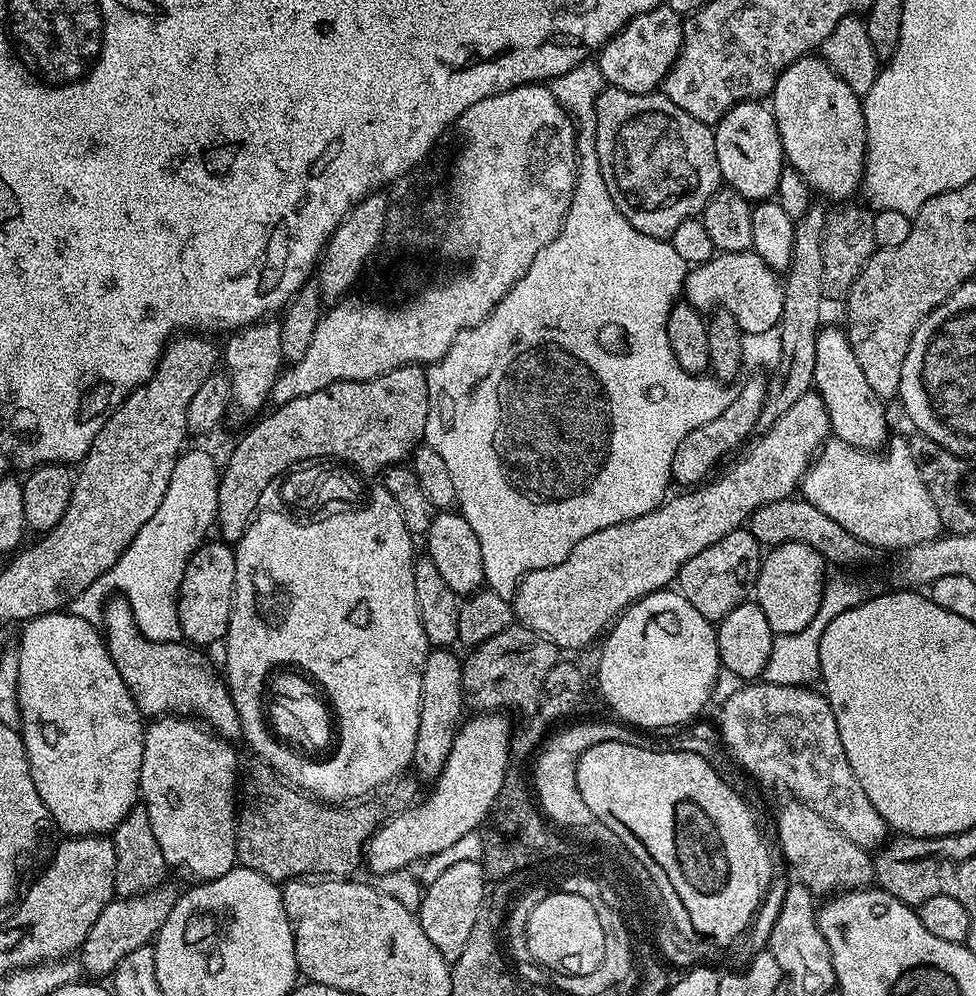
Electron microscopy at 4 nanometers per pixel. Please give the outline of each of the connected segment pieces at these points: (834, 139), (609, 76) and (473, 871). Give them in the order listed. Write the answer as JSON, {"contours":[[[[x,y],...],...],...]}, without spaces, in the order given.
{"contours":[[[[809,54],[799,56],[790,66],[786,66],[786,70],[782,70],[782,74],[778,78],[778,82],[773,86],[770,93],[770,107],[772,109],[772,117],[778,126],[778,134],[782,138],[782,150],[784,151],[784,159],[798,174],[802,174],[804,181],[810,185],[813,193],[817,197],[825,196],[828,200],[836,200],[832,202],[844,202],[861,191],[864,182],[864,159],[868,153],[868,143],[866,142],[866,118],[864,117],[864,106],[861,97],[854,94],[854,90],[850,90],[850,86],[846,86],[846,82],[842,82],[842,78],[837,74],[830,65],[819,55]]],[[[666,2],[646,14],[638,14],[619,34],[609,38],[598,53],[605,85],[630,94],[656,92],[682,50],[684,22],[685,17],[679,16]]],[[[481,861],[457,862],[443,874],[438,874],[438,878],[434,878],[434,882],[427,885],[423,893],[418,913],[420,925],[422,930],[426,930],[426,938],[430,938],[434,950],[438,950],[438,954],[445,956],[449,962],[456,961],[462,954],[474,930],[479,911],[486,903],[484,880],[486,881],[486,873]]]]}

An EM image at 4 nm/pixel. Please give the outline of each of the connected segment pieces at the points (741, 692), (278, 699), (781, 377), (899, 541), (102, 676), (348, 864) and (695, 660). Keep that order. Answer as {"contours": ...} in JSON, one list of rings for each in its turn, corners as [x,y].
{"contours":[[[[763,682],[745,683],[737,692],[730,693],[728,701],[721,706],[718,729],[724,747],[747,775],[755,778],[761,785],[777,784],[778,787],[785,788],[801,804],[810,806],[818,814],[822,814],[826,822],[842,830],[842,834],[846,834],[850,842],[875,850],[890,836],[888,823],[882,818],[882,814],[878,814],[878,810],[874,810],[874,802],[866,798],[862,782],[858,782],[858,778],[854,778],[854,770],[850,770],[846,750],[842,750],[842,734],[838,734],[838,722],[834,722],[834,710],[830,710],[830,702],[824,697],[823,691],[813,690],[808,686],[795,688]]],[[[272,668],[270,670],[270,678],[264,688],[266,688],[266,704],[268,708],[268,720],[264,720],[266,730],[271,735],[272,745],[277,748],[282,748],[286,752],[292,753],[297,760],[303,760],[307,764],[329,764],[335,752],[335,746],[332,740],[336,734],[334,729],[330,728],[334,714],[326,708],[326,704],[322,704],[320,696],[314,696],[318,690],[316,678],[312,674],[304,674],[300,668]]],[[[813,206],[803,218],[796,221],[794,234],[794,254],[783,277],[784,297],[782,298],[782,314],[779,329],[782,338],[782,354],[780,362],[771,371],[766,380],[766,395],[764,405],[756,419],[755,431],[763,434],[802,398],[802,394],[813,391],[814,385],[814,346],[816,334],[822,327],[820,307],[826,303],[824,287],[822,286],[822,237],[824,237],[825,209]]],[[[893,435],[883,450],[855,448],[829,439],[808,467],[802,496],[850,534],[876,550],[912,548],[941,535],[940,511],[914,462],[905,437]]],[[[68,610],[51,612],[45,616],[39,616],[27,621],[23,625],[24,633],[20,636],[18,643],[18,706],[20,707],[20,723],[18,731],[24,740],[26,758],[30,762],[30,774],[34,778],[34,786],[38,790],[38,798],[50,810],[52,823],[57,829],[60,828],[68,836],[94,836],[97,834],[111,834],[116,827],[130,814],[132,808],[137,807],[140,800],[140,775],[142,774],[142,750],[144,749],[145,721],[142,719],[134,698],[130,698],[130,690],[126,690],[126,682],[122,682],[122,674],[118,674],[118,666],[108,653],[108,645],[99,627],[91,624],[91,619],[83,615],[71,616]]],[[[255,758],[249,761],[245,768],[243,765],[238,780],[236,859],[243,867],[273,882],[312,878],[317,874],[328,878],[351,877],[365,859],[368,839],[381,824],[413,807],[418,800],[417,781],[404,774],[363,802],[333,806],[293,788],[266,761]]],[[[678,590],[651,592],[649,596],[643,596],[641,600],[634,601],[629,608],[624,609],[616,617],[614,623],[607,629],[602,640],[603,644],[604,649],[600,652],[600,692],[604,695],[605,702],[617,712],[618,715],[616,716],[621,721],[627,722],[640,730],[672,730],[677,726],[684,726],[695,721],[701,715],[699,712],[703,710],[704,703],[712,696],[712,687],[716,684],[716,675],[721,675],[722,672],[718,642],[716,641],[716,628],[713,621],[702,618],[702,614],[698,614],[698,610],[694,610],[694,606],[690,606],[690,602],[686,602],[686,598]]]]}

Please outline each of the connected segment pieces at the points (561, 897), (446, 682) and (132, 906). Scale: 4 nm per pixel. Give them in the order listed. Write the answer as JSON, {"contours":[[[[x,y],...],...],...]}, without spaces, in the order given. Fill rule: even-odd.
{"contours":[[[[557,890],[534,906],[530,912],[528,923],[524,928],[524,938],[528,943],[527,955],[533,956],[544,968],[549,968],[552,974],[586,975],[590,974],[602,962],[606,938],[603,937],[602,923],[598,920],[594,907],[577,894],[564,893]]],[[[438,648],[429,651],[426,666],[422,670],[422,694],[420,695],[420,717],[418,718],[418,738],[414,742],[411,767],[416,768],[417,777],[425,776],[428,782],[435,781],[450,758],[456,733],[465,719],[466,697],[464,695],[464,666],[455,651]]],[[[165,882],[159,884],[151,892],[144,892],[141,896],[126,896],[111,900],[106,906],[106,910],[102,910],[102,914],[98,914],[98,922],[94,922],[90,934],[84,940],[84,947],[78,956],[83,971],[87,975],[89,972],[92,975],[89,977],[92,978],[111,977],[128,954],[149,943],[160,931],[170,910],[178,902],[181,891],[181,885]]]]}

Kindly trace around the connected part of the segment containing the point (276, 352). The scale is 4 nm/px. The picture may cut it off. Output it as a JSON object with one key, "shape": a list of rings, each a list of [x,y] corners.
{"shape":[[[272,318],[258,320],[255,324],[235,329],[227,340],[228,345],[222,348],[222,364],[224,360],[223,367],[232,382],[231,403],[244,412],[259,413],[259,408],[271,401],[274,382],[286,364],[279,323]]]}

